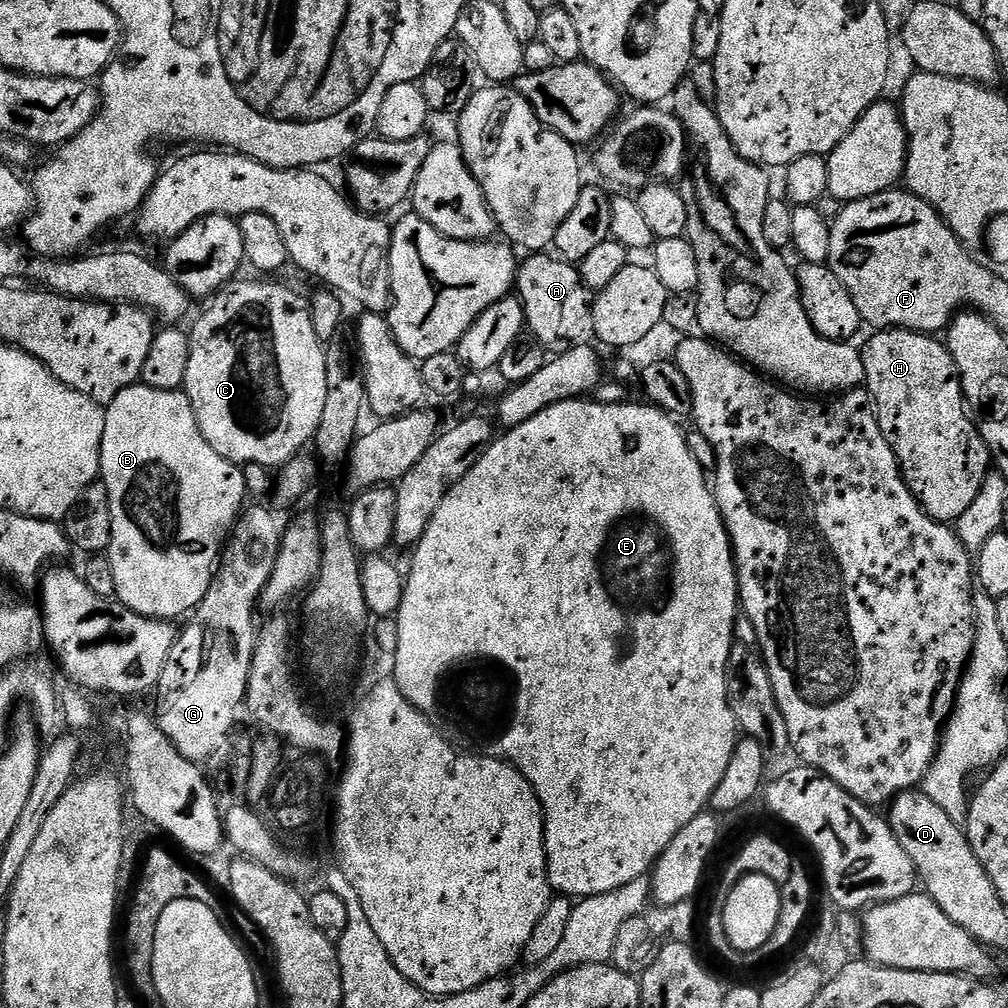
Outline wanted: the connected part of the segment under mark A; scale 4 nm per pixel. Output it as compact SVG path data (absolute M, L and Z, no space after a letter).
M532 254L527 259L519 265L514 285L515 295L524 308L527 331L532 331L537 342L552 354L568 352L585 343L592 332L594 293L584 284L579 267L555 254Z

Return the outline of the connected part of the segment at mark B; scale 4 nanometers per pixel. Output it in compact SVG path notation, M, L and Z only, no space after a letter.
M142 382L123 388L105 409L103 442L100 444L100 478L107 487L107 496L110 502L111 536L108 538L106 557L113 571L114 586L116 587L115 599L138 614L151 616L153 620L171 621L172 616L180 616L183 612L197 609L211 586L223 547L243 511L244 505L242 506L242 504L248 495L243 469L222 458L206 442L205 436L201 434L197 424L197 418L188 396L180 390L154 390L153 387L146 387Z

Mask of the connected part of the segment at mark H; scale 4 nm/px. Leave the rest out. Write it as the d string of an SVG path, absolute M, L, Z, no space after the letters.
M886 328L873 331L871 334L873 336L865 344L862 344L864 384L866 385L867 392L872 396L872 401L876 403L878 426L882 430L886 442L890 442L890 450L894 450L896 460L900 463L900 474L903 476L906 486L912 491L914 498L919 502L924 512L932 517L933 520L955 522L960 515L970 509L970 504L974 502L974 498L978 497L979 490L982 489L983 480L986 478L990 471L990 465L993 463L992 453L984 445L980 431L973 424L971 415L969 415L965 405L962 403L960 382L956 374L956 363L952 361L952 355L948 352L947 347L941 341L939 344L936 341L939 339L933 338L931 335L922 332L911 332L908 328Z

